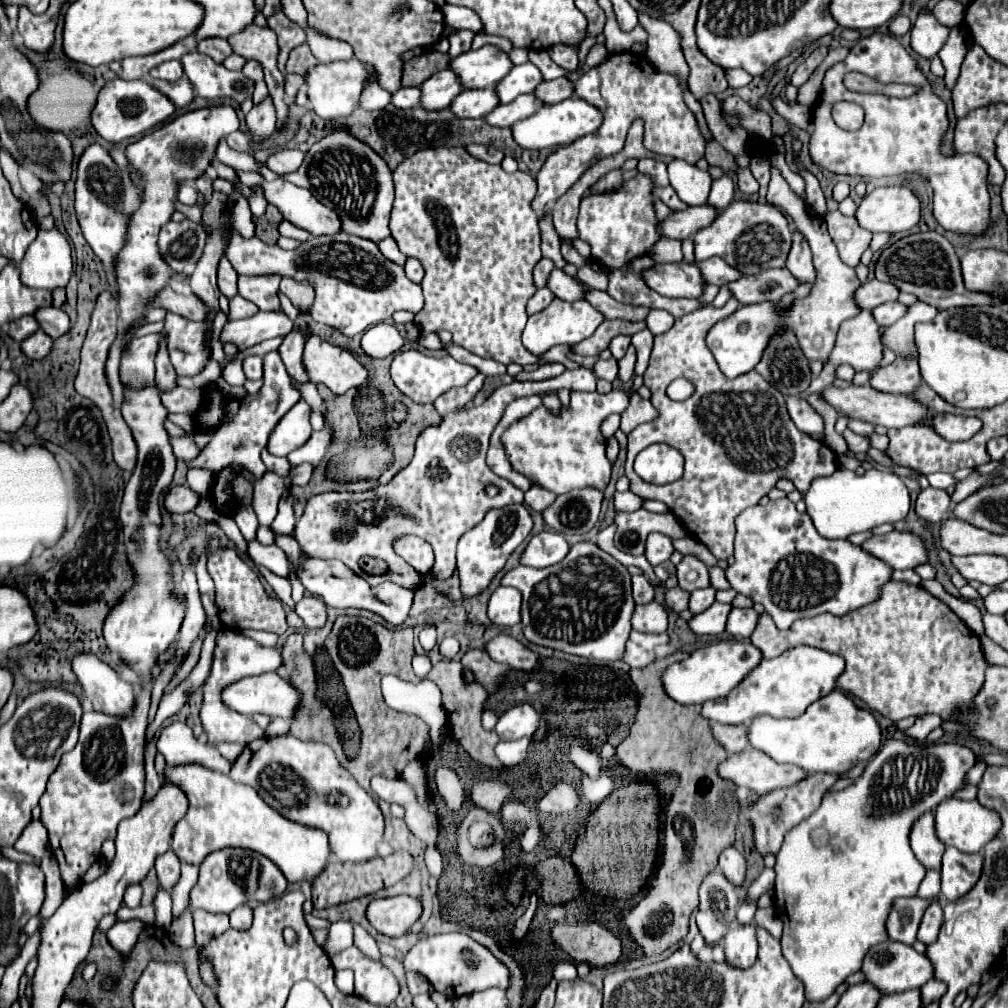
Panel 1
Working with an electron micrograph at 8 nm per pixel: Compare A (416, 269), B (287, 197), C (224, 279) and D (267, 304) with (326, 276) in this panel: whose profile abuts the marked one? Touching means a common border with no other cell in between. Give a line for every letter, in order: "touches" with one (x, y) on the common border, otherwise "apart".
A: touches (408, 277)
B: touches (325, 234)
C: touches (231, 264)
D: touches (261, 275)

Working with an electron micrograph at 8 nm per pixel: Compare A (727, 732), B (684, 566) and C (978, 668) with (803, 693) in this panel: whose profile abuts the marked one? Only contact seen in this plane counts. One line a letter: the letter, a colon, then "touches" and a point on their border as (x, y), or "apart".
A: touches (727, 724)
B: apart
C: touches (820, 649)

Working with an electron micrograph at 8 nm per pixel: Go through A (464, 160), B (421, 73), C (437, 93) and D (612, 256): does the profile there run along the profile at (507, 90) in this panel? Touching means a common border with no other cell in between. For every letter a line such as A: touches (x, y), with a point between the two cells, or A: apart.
A: apart
B: apart
C: apart
D: apart

